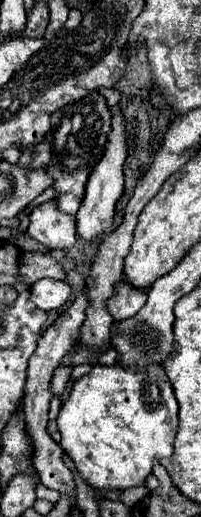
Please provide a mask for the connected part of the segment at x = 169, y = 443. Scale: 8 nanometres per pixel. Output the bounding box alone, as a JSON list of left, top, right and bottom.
[58,364,178,490]

